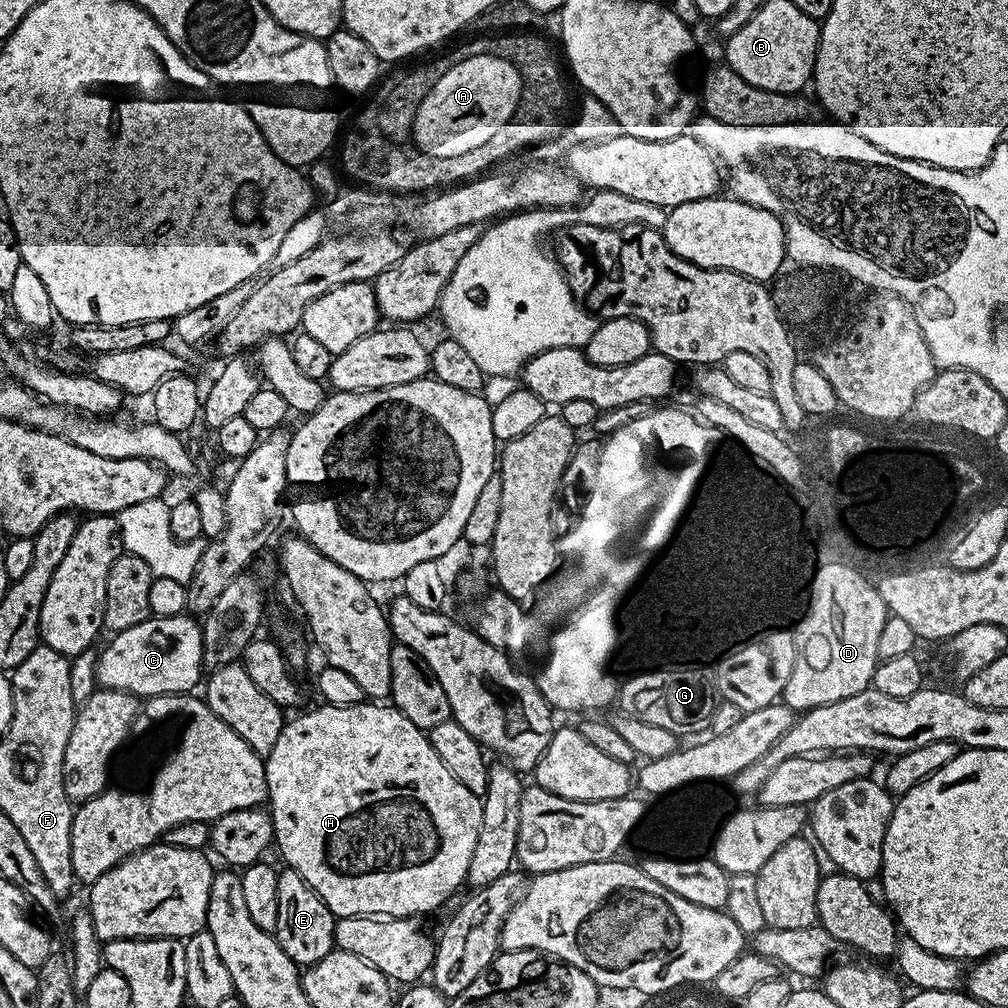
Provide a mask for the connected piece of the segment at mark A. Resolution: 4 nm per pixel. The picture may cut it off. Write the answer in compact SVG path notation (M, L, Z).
M499 54L467 56L458 62L422 98L414 118L411 139L415 147L438 158L454 158L474 150L498 134L520 105L520 75L511 59Z

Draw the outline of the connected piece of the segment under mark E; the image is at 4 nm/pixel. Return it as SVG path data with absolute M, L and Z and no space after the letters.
M285 867L278 878L278 926L276 940L297 966L317 964L336 948L334 932L338 917L294 869Z

